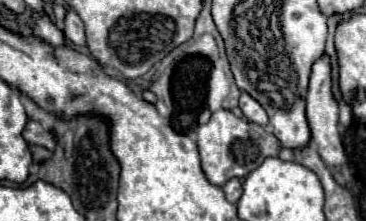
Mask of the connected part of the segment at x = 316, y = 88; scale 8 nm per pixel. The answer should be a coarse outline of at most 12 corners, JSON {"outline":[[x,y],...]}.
{"outline":[[331,59],[311,69],[307,121],[329,167],[347,163]]}

